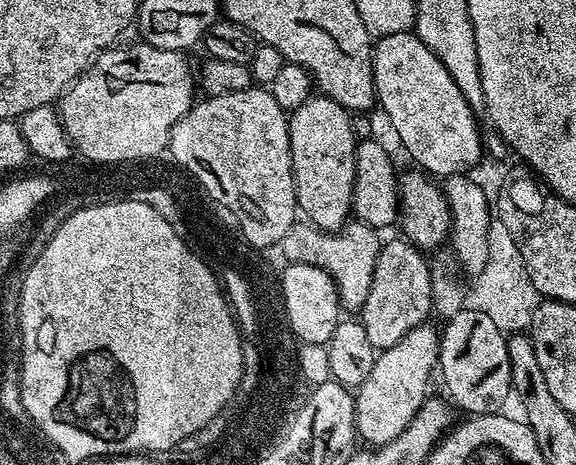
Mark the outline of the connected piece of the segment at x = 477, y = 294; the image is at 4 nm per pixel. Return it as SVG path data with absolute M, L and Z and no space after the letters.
M498 219L492 220L489 226L486 253L483 269L474 276L473 285L470 284L466 290L464 306L487 315L505 335L528 330L541 298L528 277L524 259L521 258L517 243L513 241L513 235Z

